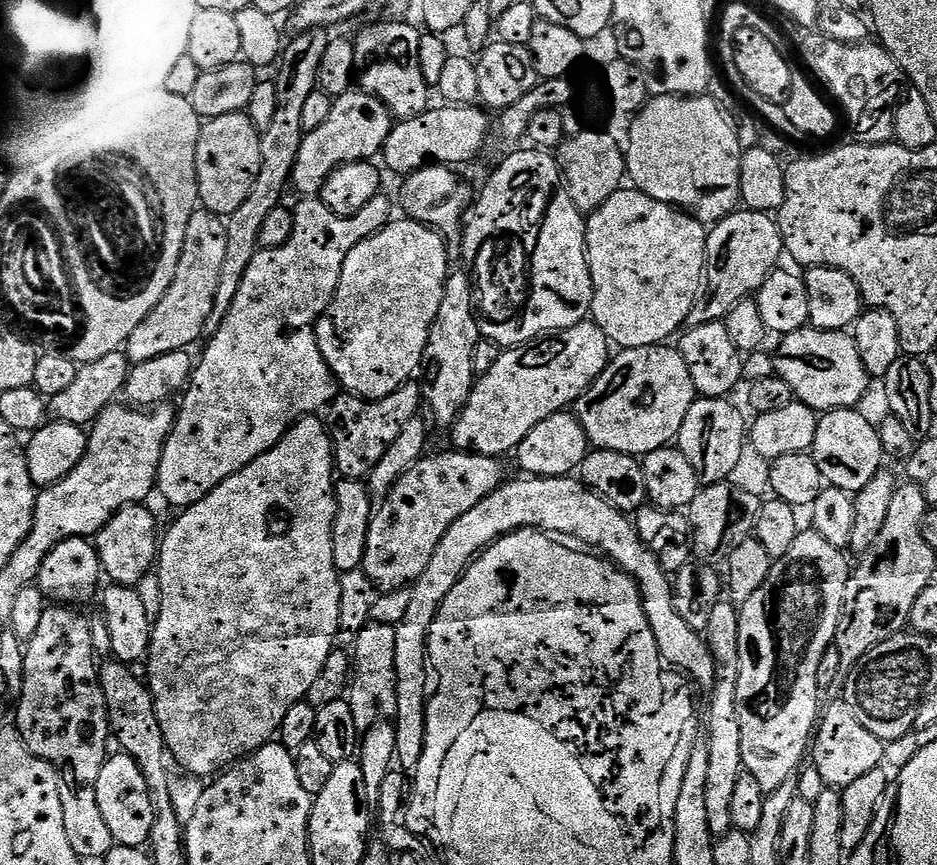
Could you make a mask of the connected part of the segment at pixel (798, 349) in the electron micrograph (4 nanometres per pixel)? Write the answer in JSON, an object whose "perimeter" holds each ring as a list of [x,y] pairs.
{"perimeter":[[[811,326],[783,337],[780,345],[774,349],[775,375],[780,376],[790,385],[793,397],[799,403],[813,408],[817,414],[833,412],[839,408],[856,408],[859,400],[868,392],[870,377],[862,358],[858,355],[858,346],[847,331],[823,332]]]}

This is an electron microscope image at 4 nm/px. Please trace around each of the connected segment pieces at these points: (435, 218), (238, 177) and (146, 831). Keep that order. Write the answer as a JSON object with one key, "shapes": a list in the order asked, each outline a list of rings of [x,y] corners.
{"shapes":[[[[432,164],[409,173],[400,190],[400,202],[403,212],[409,219],[427,224],[439,231],[445,238],[449,257],[456,257],[463,247],[463,229],[461,226],[471,209],[474,200],[474,188],[449,165]]],[[[244,112],[222,114],[213,120],[203,121],[196,147],[196,181],[200,187],[199,203],[207,211],[227,218],[234,214],[234,210],[238,210],[238,206],[242,206],[242,202],[246,202],[246,194],[250,194],[254,178],[258,178],[258,170],[262,166],[260,133],[261,129],[256,128]]],[[[120,750],[109,755],[108,760],[102,766],[102,775],[98,778],[98,804],[102,806],[102,814],[106,817],[106,824],[110,826],[110,834],[114,834],[119,846],[131,848],[144,848],[152,839],[152,831],[156,822],[156,803],[152,800],[152,790],[144,777],[138,762],[127,752]]]]}

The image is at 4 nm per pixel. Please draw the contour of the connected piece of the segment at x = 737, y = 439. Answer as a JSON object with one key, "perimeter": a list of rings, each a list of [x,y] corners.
{"perimeter":[[[697,398],[690,406],[690,414],[682,422],[678,447],[690,458],[690,466],[694,466],[701,485],[725,483],[742,458],[746,449],[746,420],[744,424],[742,413],[728,398]]]}

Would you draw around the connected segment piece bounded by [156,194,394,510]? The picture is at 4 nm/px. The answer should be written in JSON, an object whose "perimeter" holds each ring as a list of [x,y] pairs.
{"perimeter":[[[381,194],[370,198],[370,202],[366,202],[366,206],[362,206],[362,210],[358,210],[358,214],[353,216],[334,214],[319,198],[297,199],[298,202],[294,204],[292,214],[294,234],[290,234],[290,242],[273,248],[260,248],[255,258],[250,262],[250,266],[246,266],[246,278],[242,278],[242,286],[238,286],[238,294],[234,294],[234,306],[230,306],[230,314],[226,314],[226,318],[222,318],[222,326],[218,326],[218,334],[211,336],[207,341],[208,349],[201,356],[198,356],[198,363],[193,367],[191,377],[182,392],[184,401],[178,404],[176,421],[172,427],[172,432],[168,435],[166,446],[162,450],[162,462],[160,463],[160,474],[156,477],[156,488],[158,492],[164,495],[165,502],[173,504],[176,510],[189,508],[194,502],[206,498],[206,494],[210,494],[210,490],[214,490],[214,486],[218,486],[223,480],[230,478],[230,474],[238,474],[238,470],[250,466],[250,462],[254,462],[254,458],[266,454],[266,450],[273,448],[300,417],[319,413],[321,411],[319,408],[327,409],[336,399],[338,381],[333,376],[326,358],[322,358],[322,350],[318,350],[316,324],[320,321],[320,315],[330,306],[330,302],[338,290],[338,282],[342,278],[342,266],[346,262],[346,254],[350,254],[350,250],[354,250],[354,246],[358,246],[358,242],[381,232],[393,219],[392,204],[386,196]]]}

